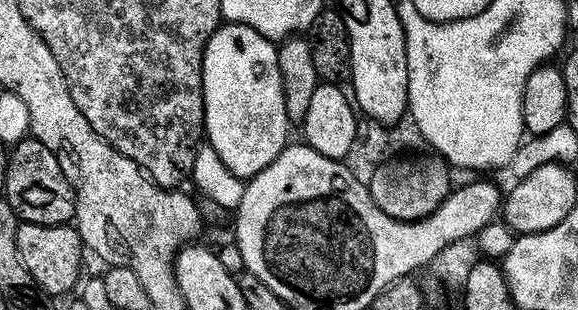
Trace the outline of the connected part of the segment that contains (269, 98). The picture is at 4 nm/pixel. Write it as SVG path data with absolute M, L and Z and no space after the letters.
M224 23L209 38L203 55L203 123L206 143L217 150L233 174L256 176L282 154L289 143L285 94L277 70L276 41L244 24Z

